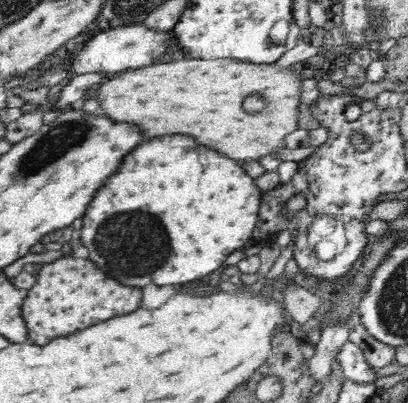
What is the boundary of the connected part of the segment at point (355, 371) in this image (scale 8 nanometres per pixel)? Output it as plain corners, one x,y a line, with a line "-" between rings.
347,342
337,357
343,364
345,377
358,385
373,385
377,379
377,368
369,365
365,353
357,345

